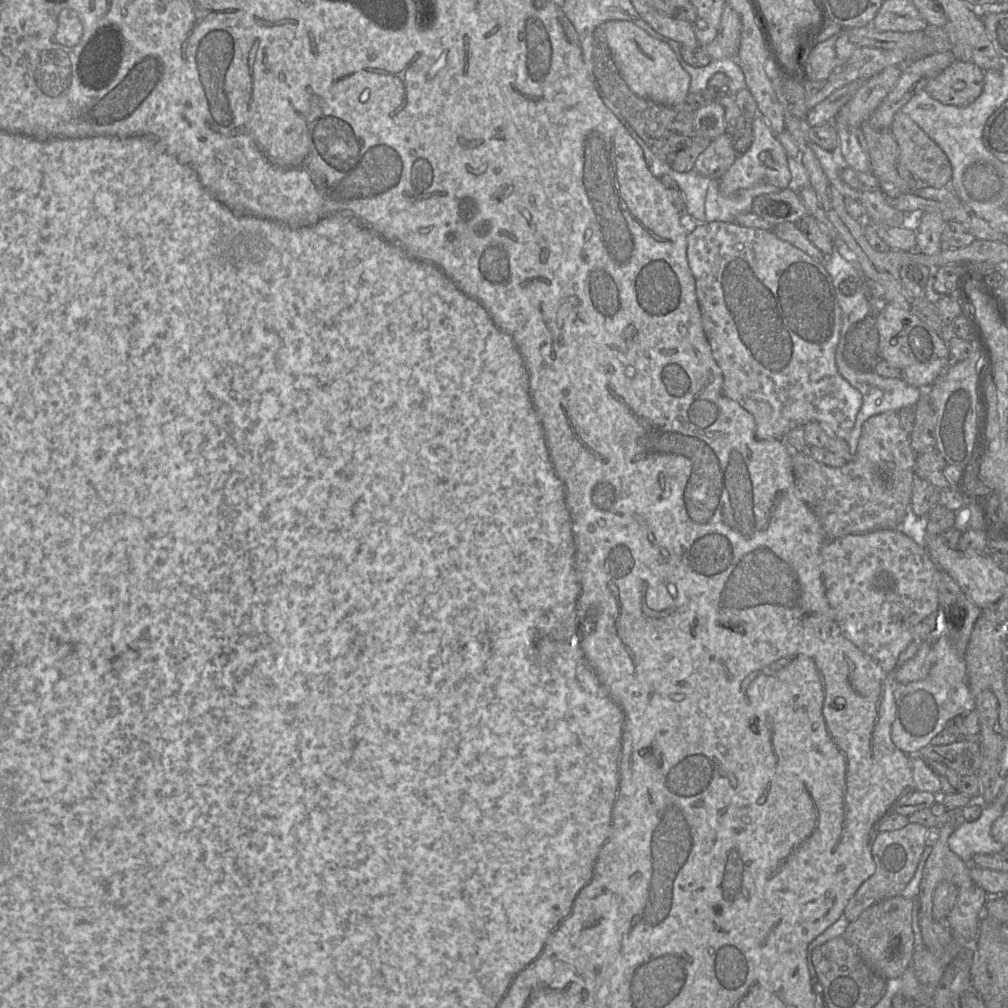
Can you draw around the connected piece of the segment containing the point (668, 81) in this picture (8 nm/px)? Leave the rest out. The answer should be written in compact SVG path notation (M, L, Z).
M609 20L604 25L612 59L620 76L636 95L664 105L685 102L691 78L666 42L654 38L631 21Z

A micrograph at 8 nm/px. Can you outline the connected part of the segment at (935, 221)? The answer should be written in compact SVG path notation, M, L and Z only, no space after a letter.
M924 211L916 233L916 249L927 255L941 250L941 233L946 220L940 211Z

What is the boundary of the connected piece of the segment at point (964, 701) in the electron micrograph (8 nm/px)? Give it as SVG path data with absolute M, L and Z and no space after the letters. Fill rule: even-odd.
M947 631L932 645L935 662L928 676L907 684L895 684L894 698L896 715L891 728L891 737L895 746L907 755L918 754L930 744L933 737L946 727L946 723L955 716L966 716L976 709L974 698L968 686L966 663L951 646Z

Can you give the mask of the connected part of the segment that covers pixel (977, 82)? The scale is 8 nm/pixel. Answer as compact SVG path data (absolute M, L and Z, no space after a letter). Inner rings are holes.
M956 60L925 86L935 100L965 107L978 98L984 86L984 72L971 61Z

